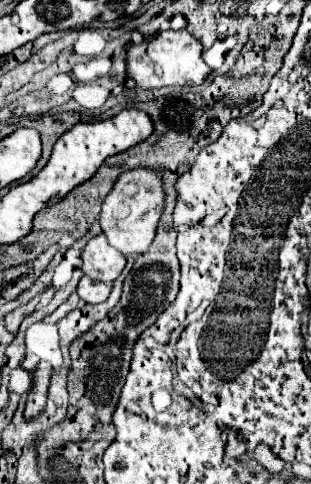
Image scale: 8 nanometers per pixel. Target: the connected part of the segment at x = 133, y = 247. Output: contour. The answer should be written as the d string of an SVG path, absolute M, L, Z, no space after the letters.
M134 168L126 170L114 182L112 192L102 202L100 226L108 238L108 244L120 250L124 256L146 252L156 236L158 220L166 206L166 192L162 182L162 170L152 168Z

